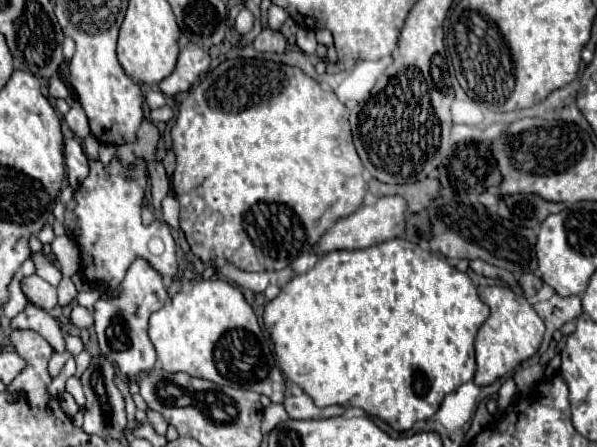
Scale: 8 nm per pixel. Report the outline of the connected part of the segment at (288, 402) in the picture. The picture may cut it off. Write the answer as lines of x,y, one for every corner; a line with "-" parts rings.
305,393
299,397
285,397
283,407
291,419
325,419
325,417
341,415
341,411
343,411
343,407
337,407
337,405
319,409

